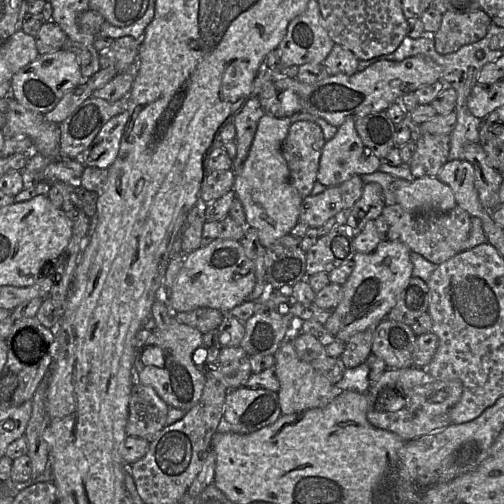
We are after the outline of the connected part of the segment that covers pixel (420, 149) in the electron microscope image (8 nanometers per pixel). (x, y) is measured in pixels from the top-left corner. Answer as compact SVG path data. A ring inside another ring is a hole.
M422 134L415 141L416 149L408 164L414 178L436 177L448 161L448 135Z

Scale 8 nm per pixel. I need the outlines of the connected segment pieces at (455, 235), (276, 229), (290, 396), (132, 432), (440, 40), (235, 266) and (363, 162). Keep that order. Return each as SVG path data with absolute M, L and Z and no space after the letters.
M397 203L385 206L381 215L389 226L389 240L406 244L412 252L420 254L436 265L440 265L462 251L462 245L469 237L471 229L470 214L458 205L446 213L416 214L406 211Z
M268 113L264 114L258 123L243 167L235 172L233 191L243 205L247 226L257 230L264 248L290 234L299 222L303 198L290 182L290 172L281 151L291 125L291 119L287 116L276 118Z
M288 338L281 344L274 354L274 358L274 368L280 383L277 394L282 415L298 413L312 408L325 407L340 393L335 385L331 384L323 374L298 357L291 339Z
M135 381L129 398L126 435L153 441L166 426L169 408L151 386Z
M482 9L470 13L442 14L439 30L434 34L435 50L446 55L454 53L462 46L483 39L492 23L492 18Z
M216 239L205 247L187 254L171 289L171 306L176 312L188 312L200 307L209 307L224 313L248 300L254 290L256 276L252 261L246 256L240 241Z
M348 117L335 136L323 146L317 181L326 187L339 186L354 175L379 170L382 161L373 154L366 156L355 128L355 118Z

